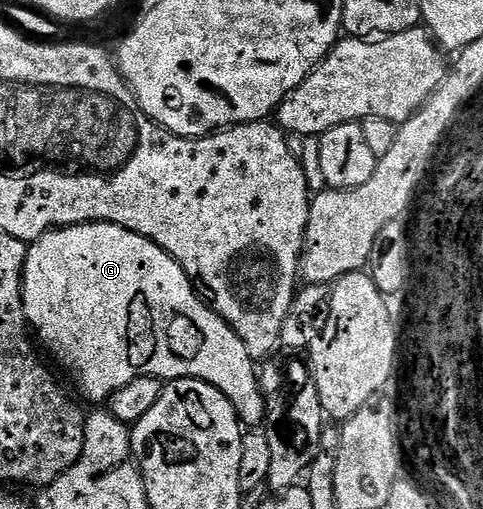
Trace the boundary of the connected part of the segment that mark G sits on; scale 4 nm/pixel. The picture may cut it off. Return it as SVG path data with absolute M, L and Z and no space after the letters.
M84 222L80 226L61 226L59 230L48 231L38 241L29 245L22 279L22 297L24 317L29 327L34 331L35 337L37 339L40 337L48 345L49 352L72 373L72 378L80 385L81 392L90 401L96 402L92 404L107 403L113 392L120 388L126 388L126 384L130 384L130 380L142 376L161 380L197 378L218 388L218 392L222 392L222 396L226 396L226 400L230 400L230 404L234 404L236 414L245 427L259 427L256 425L263 420L266 395L260 388L257 363L250 356L250 352L246 352L246 344L242 344L238 332L234 332L234 328L230 328L230 324L226 324L226 320L222 320L222 316L218 316L218 312L214 312L212 307L200 297L191 278L188 277L188 273L180 267L180 264L175 262L161 246L142 237L141 234L135 234L121 226L115 226L112 222Z

